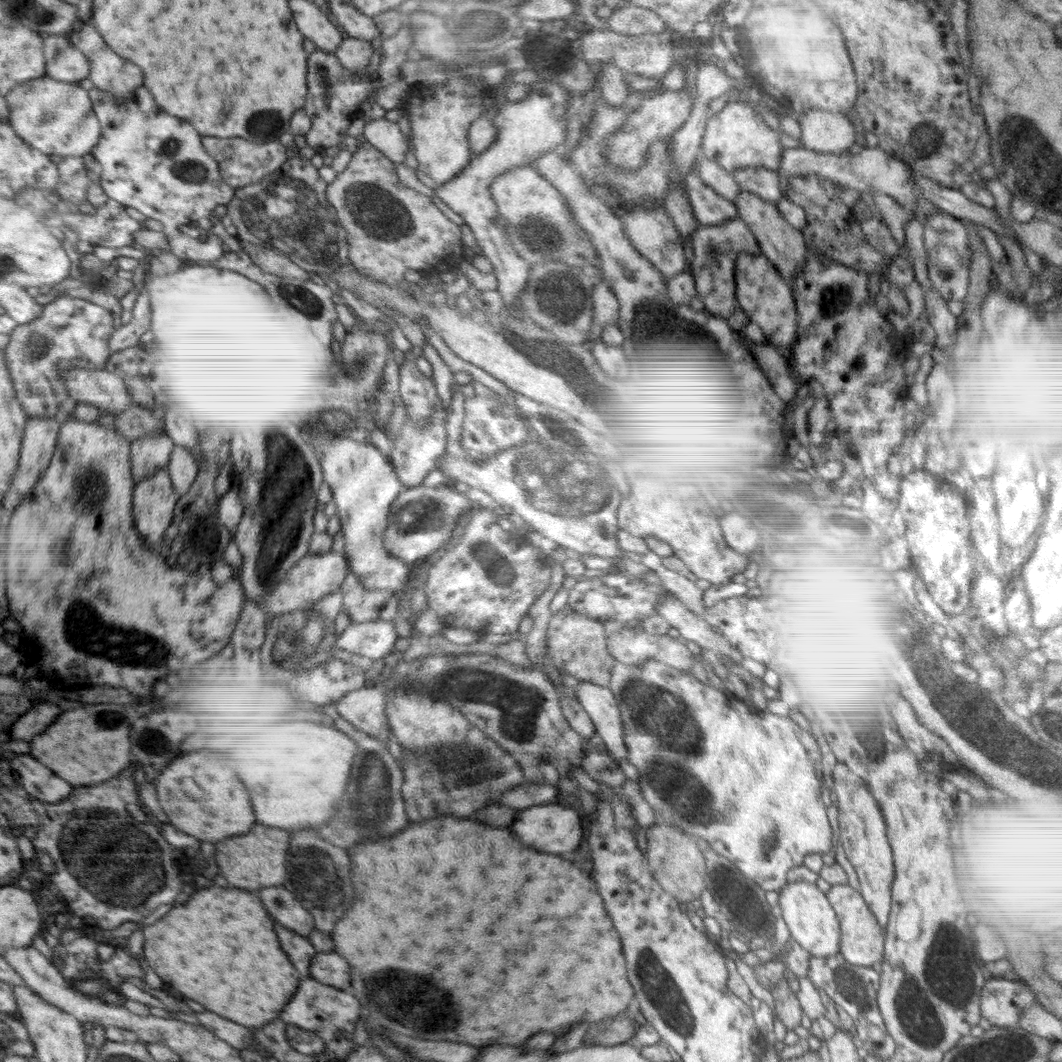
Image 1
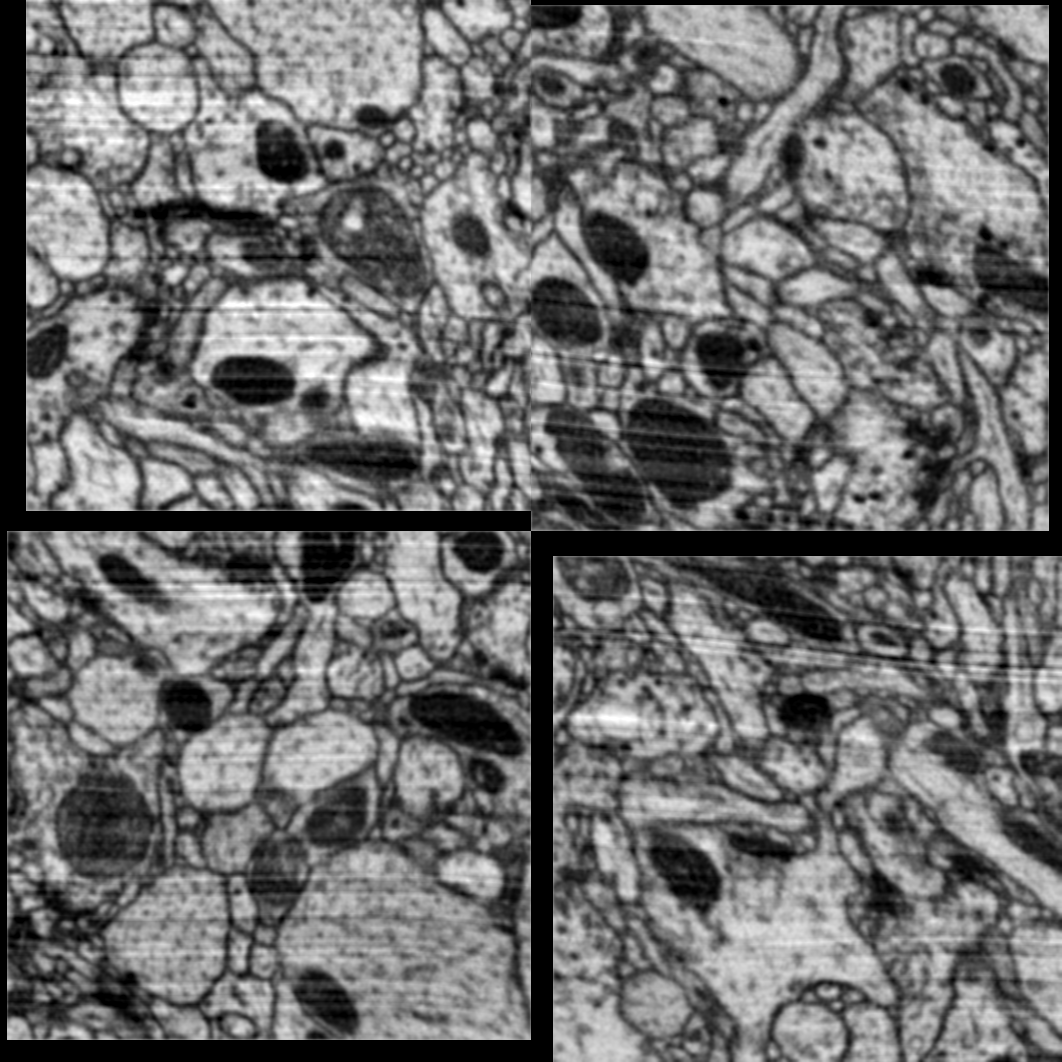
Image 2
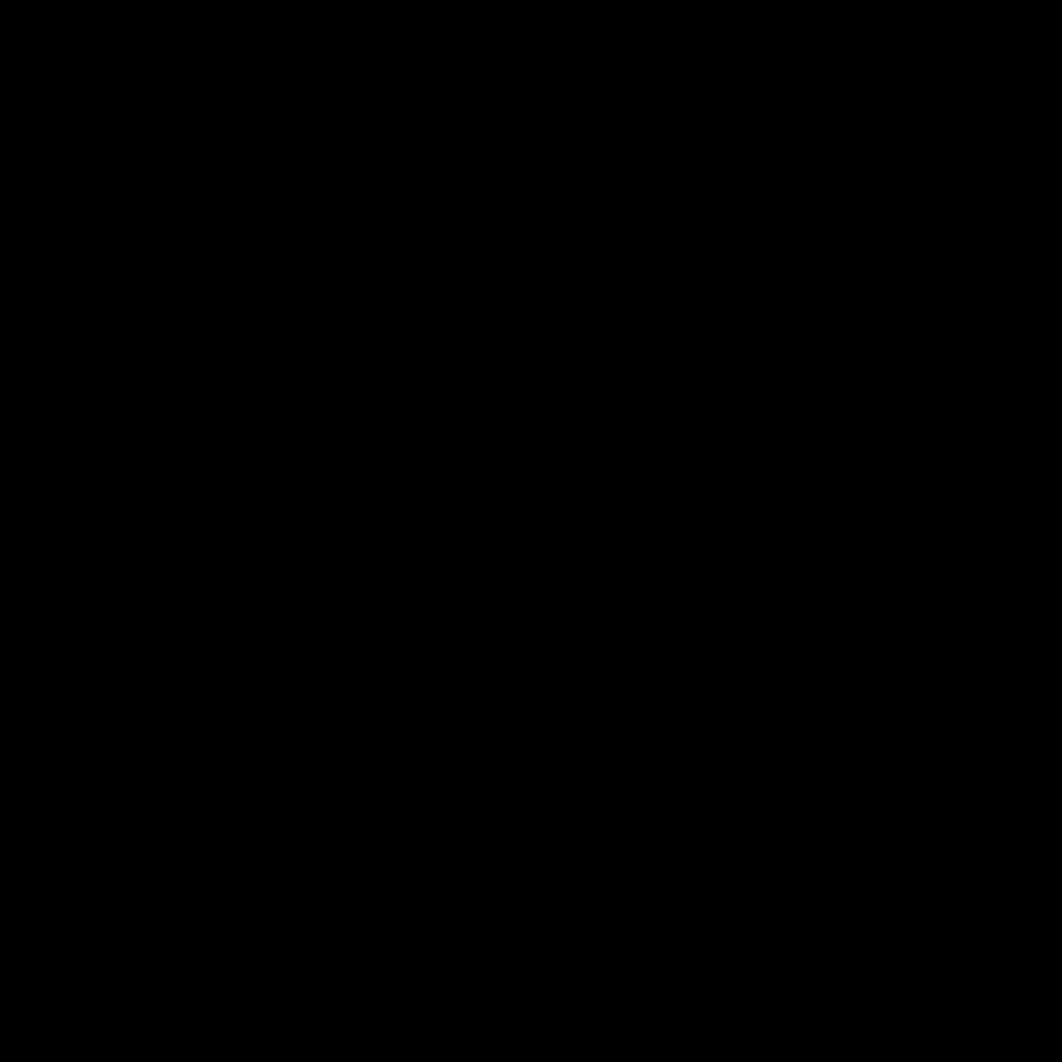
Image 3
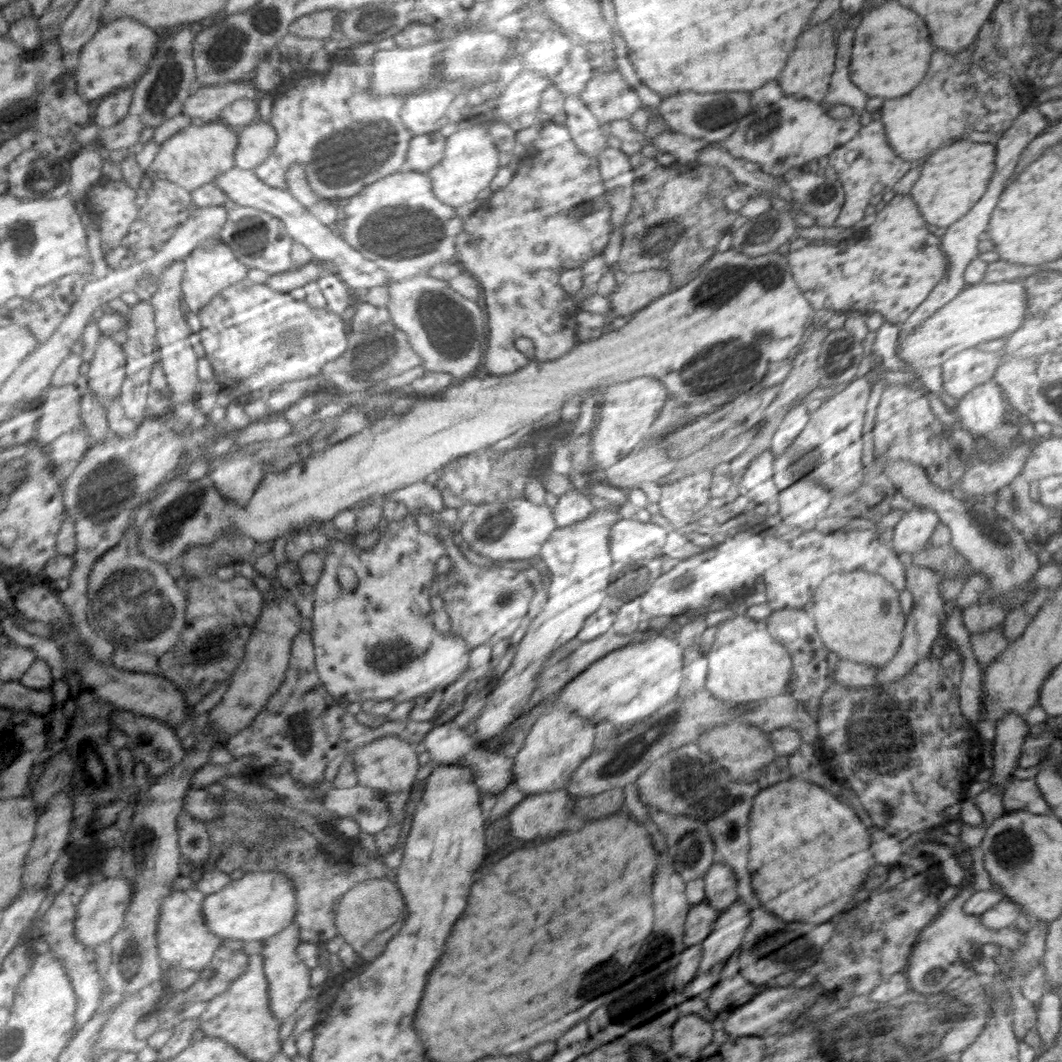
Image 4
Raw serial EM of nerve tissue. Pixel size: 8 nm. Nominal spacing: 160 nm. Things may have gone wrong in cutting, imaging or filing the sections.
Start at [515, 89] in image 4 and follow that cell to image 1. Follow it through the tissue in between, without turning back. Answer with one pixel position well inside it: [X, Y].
[355, 54]

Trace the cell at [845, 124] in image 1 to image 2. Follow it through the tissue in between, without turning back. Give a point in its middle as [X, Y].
[866, 244]

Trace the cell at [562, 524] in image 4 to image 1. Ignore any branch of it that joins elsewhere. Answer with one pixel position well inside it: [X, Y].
[417, 452]

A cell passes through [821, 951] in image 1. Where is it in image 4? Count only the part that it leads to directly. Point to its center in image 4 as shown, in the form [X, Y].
[263, 902]

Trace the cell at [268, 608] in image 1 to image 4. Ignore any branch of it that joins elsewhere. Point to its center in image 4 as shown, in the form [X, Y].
[630, 541]

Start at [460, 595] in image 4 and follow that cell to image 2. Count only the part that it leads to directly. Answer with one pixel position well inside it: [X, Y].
[500, 625]

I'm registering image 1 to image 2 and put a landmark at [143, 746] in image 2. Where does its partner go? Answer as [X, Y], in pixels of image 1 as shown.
[121, 781]

